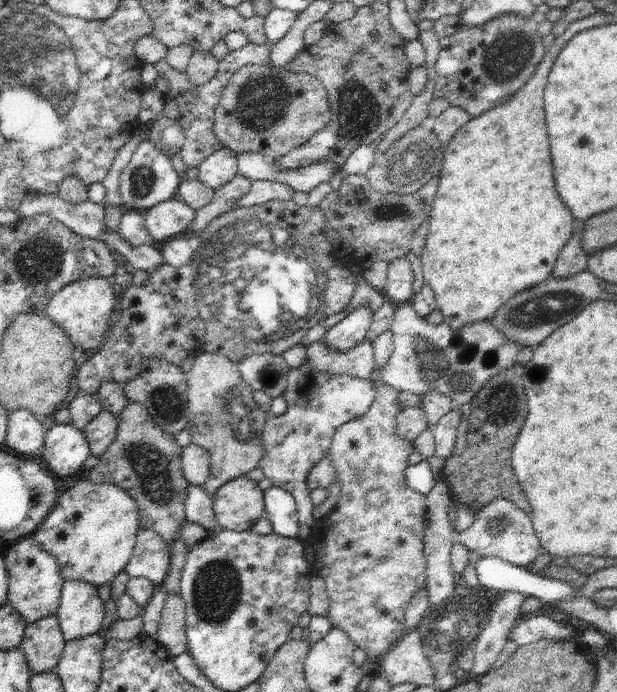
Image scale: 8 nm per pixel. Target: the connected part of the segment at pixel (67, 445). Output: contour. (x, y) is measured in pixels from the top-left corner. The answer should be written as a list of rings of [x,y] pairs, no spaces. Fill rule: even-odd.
[[[70,423],[54,426],[45,437],[44,460],[48,470],[55,476],[74,476],[90,455],[88,440],[80,430]]]

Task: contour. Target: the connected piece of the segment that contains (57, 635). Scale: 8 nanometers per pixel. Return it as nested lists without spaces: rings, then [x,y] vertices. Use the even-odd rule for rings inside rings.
[[[54,614],[27,625],[19,648],[32,674],[37,675],[55,670],[65,644],[58,615]]]

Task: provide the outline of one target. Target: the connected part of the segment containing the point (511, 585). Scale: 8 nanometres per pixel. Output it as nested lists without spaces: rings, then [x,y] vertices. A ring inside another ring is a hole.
[[[493,556],[477,558],[476,568],[474,568],[474,570],[480,581],[479,592],[482,596],[487,596],[495,590],[499,593],[516,591],[527,594],[528,596],[535,596],[543,605],[560,602],[560,600],[570,600],[570,598],[574,598],[574,596],[580,597],[579,589],[570,586],[570,584],[566,584],[566,582],[548,578],[544,574],[537,575],[530,573],[526,567],[514,566],[514,564],[508,564],[508,562],[504,562],[504,560]]]

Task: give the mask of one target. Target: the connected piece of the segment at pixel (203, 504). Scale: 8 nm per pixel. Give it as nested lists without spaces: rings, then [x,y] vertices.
[[[189,484],[185,501],[185,521],[200,524],[210,534],[222,530],[213,511],[212,497],[204,492],[204,485]]]

